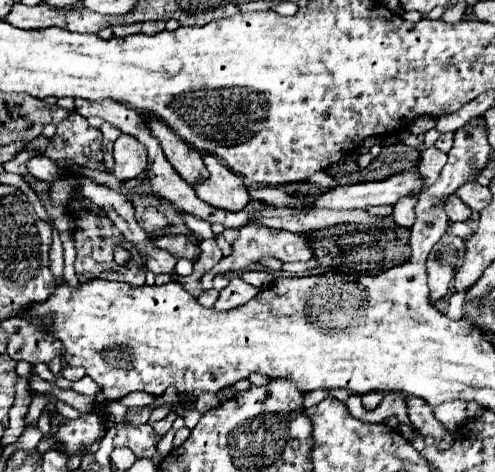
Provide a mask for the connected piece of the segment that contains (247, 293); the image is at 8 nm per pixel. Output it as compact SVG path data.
M235 275L235 277L231 279L229 287L221 291L221 295L219 295L219 299L217 299L217 303L215 303L213 307L219 309L219 311L229 311L229 309L235 309L235 307L239 307L239 305L245 305L245 303L251 301L257 293L259 293L259 289L255 289L253 285L245 283L239 275Z

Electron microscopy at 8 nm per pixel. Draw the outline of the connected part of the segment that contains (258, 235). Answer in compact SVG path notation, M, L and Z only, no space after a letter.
M251 223L251 225L245 225L241 227L239 231L239 239L233 243L233 253L229 257L223 257L211 271L207 271L201 279L201 285L203 289L211 289L213 283L211 279L215 275L227 275L227 273L243 273L249 269L249 265L257 263L261 257L275 257L279 261L307 261L313 257L311 249L309 249L309 243L307 243L307 237L305 235L299 235L299 233L289 233L289 231L277 231L277 229L271 229L271 227L265 227L265 225L257 225L257 223Z

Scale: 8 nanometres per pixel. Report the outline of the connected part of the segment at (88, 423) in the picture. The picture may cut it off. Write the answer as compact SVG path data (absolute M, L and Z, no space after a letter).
M85 413L81 415L81 419L75 419L75 421L65 419L59 425L59 431L55 437L63 445L61 451L67 455L73 455L83 447L93 445L99 439L99 435L105 431L101 427L103 427L103 417L97 417L95 413Z

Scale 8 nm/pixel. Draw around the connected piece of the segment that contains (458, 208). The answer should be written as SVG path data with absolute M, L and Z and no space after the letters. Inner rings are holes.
M451 195L447 199L445 211L447 211L447 215L449 215L451 221L467 221L471 217L471 213L473 213L457 195Z

